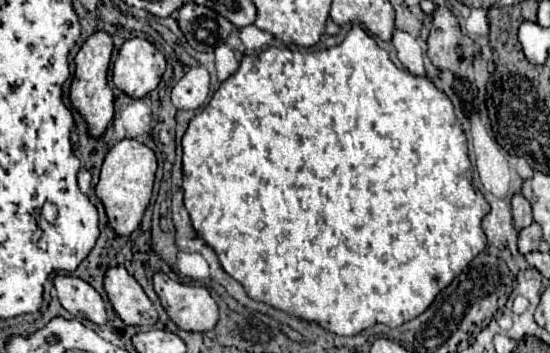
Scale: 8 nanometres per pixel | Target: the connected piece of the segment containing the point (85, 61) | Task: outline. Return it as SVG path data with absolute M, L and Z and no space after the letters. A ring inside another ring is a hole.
M95 33L91 35L81 51L75 57L75 77L69 87L69 101L71 105L81 113L81 117L87 123L87 133L95 139L103 137L107 125L113 121L113 91L107 85L107 71L109 71L109 59L113 51L113 41L111 35L107 33Z

